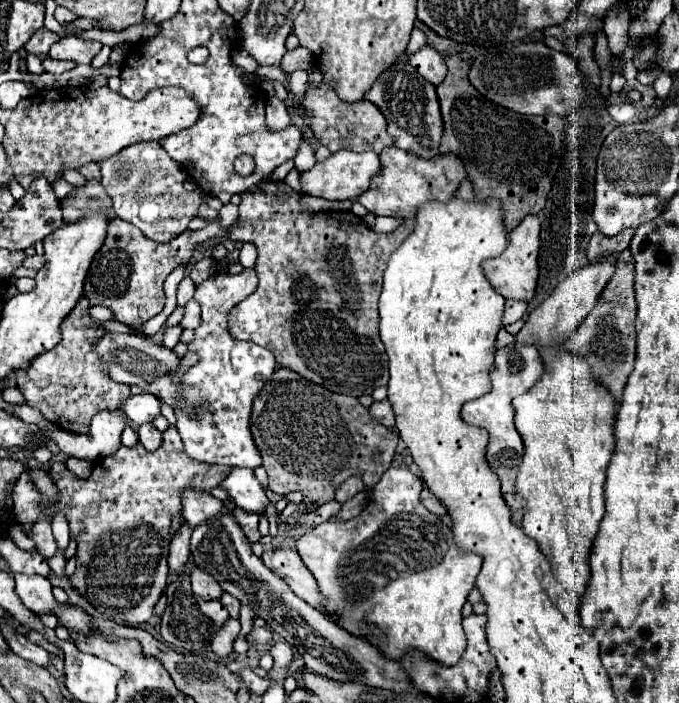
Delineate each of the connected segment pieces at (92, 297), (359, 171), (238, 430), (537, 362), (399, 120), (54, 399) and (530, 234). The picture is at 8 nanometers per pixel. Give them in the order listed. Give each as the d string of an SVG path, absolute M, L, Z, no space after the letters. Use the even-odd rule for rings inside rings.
M113 218L107 228L107 238L101 250L95 254L87 278L83 296L91 304L105 306L113 312L115 320L123 322L129 328L141 328L149 318L157 316L165 306L163 282L167 274L177 268L181 262L189 262L193 256L193 244L205 242L213 236L225 238L231 228L223 228L221 220L207 222L201 230L185 230L183 234L175 236L171 242L155 242L141 234L131 222Z
M339 150L333 152L327 160L317 162L311 170L301 172L301 188L305 194L321 196L327 200L357 200L369 186L371 180L381 172L381 160L375 152L351 152L351 150Z
M245 268L239 274L229 274L229 272L211 274L195 290L193 298L201 306L201 326L195 328L195 338L187 344L187 352L195 352L199 356L199 362L185 372L185 376L179 384L181 392L179 392L179 398L175 404L175 416L177 416L175 426L183 438L185 452L195 460L215 462L215 464L231 464L231 466L247 466L247 468L257 468L263 464L261 452L259 452L259 448L253 440L253 434L251 434L251 408L253 408L253 400L259 396L263 384L267 382L267 378L271 378L271 374L275 370L275 356L267 348L257 346L255 342L241 342L241 340L229 336L229 332L227 332L229 310L235 304L239 304L243 298L247 298L247 294L251 294L255 290L255 286L257 286L255 270ZM181 404L201 406L201 412L191 416L181 410Z
M513 342L509 346L497 348L495 350L495 362L491 366L491 392L463 404L461 408L461 418L471 424L485 428L489 432L489 444L487 444L487 464L497 470L501 466L513 468L519 466L521 456L523 456L523 442L521 436L515 430L513 424L513 406L511 400L523 392L527 392L543 374L543 364L541 364L541 354L535 346L525 346L521 342Z
M393 62L381 72L375 84L365 92L365 98L373 102L387 118L387 132L395 140L395 146L417 154L421 158L433 158L439 154L439 140L443 134L443 120L439 114L439 102L435 86L421 78L421 74L407 62Z
M81 298L61 324L61 342L31 360L27 368L15 370L17 388L25 396L25 404L37 408L49 422L69 432L85 432L91 418L103 410L117 410L129 398L129 386L113 382L101 370L93 352L93 342L103 336L103 328L95 326L89 316L89 302Z
M527 216L521 220L521 224L509 234L509 246L507 250L491 260L483 262L483 270L495 292L499 292L503 298L515 298L515 300L531 300L535 294L537 278L539 278L539 218Z

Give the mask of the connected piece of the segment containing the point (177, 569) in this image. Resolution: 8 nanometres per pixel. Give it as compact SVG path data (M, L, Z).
M183 522L179 528L179 534L175 534L175 540L171 542L169 548L169 572L171 574L181 574L185 570L185 564L189 562L189 538L191 538L191 526Z

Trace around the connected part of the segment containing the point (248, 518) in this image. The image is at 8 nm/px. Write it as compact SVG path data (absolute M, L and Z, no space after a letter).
M235 508L233 510L233 516L239 522L239 526L243 528L243 532L245 532L245 536L247 536L249 542L257 542L261 538L261 534L257 530L257 522L259 522L259 516L257 514L245 514L243 510Z

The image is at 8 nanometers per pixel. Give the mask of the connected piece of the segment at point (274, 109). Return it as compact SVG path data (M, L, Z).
M271 98L267 102L267 128L273 128L273 130L281 130L285 126L289 126L291 120L289 120L289 112L285 108L285 104L279 100L279 98Z

